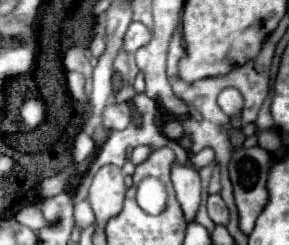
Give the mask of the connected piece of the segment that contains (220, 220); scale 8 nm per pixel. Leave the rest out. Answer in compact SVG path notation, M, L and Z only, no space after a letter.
M210 195L210 197L208 197L208 215L210 215L210 219L212 219L216 225L226 225L226 223L228 223L230 213L228 213L228 207L226 207L226 203L222 201L220 195Z

